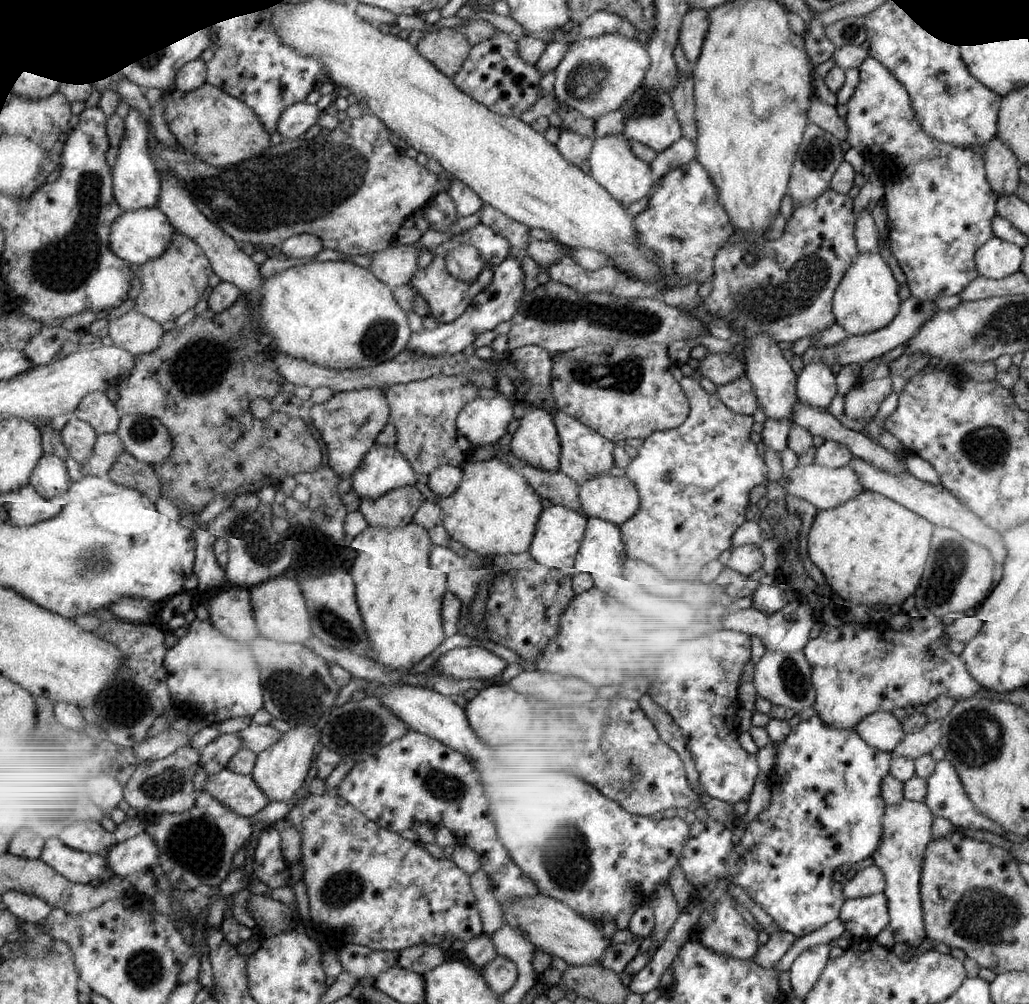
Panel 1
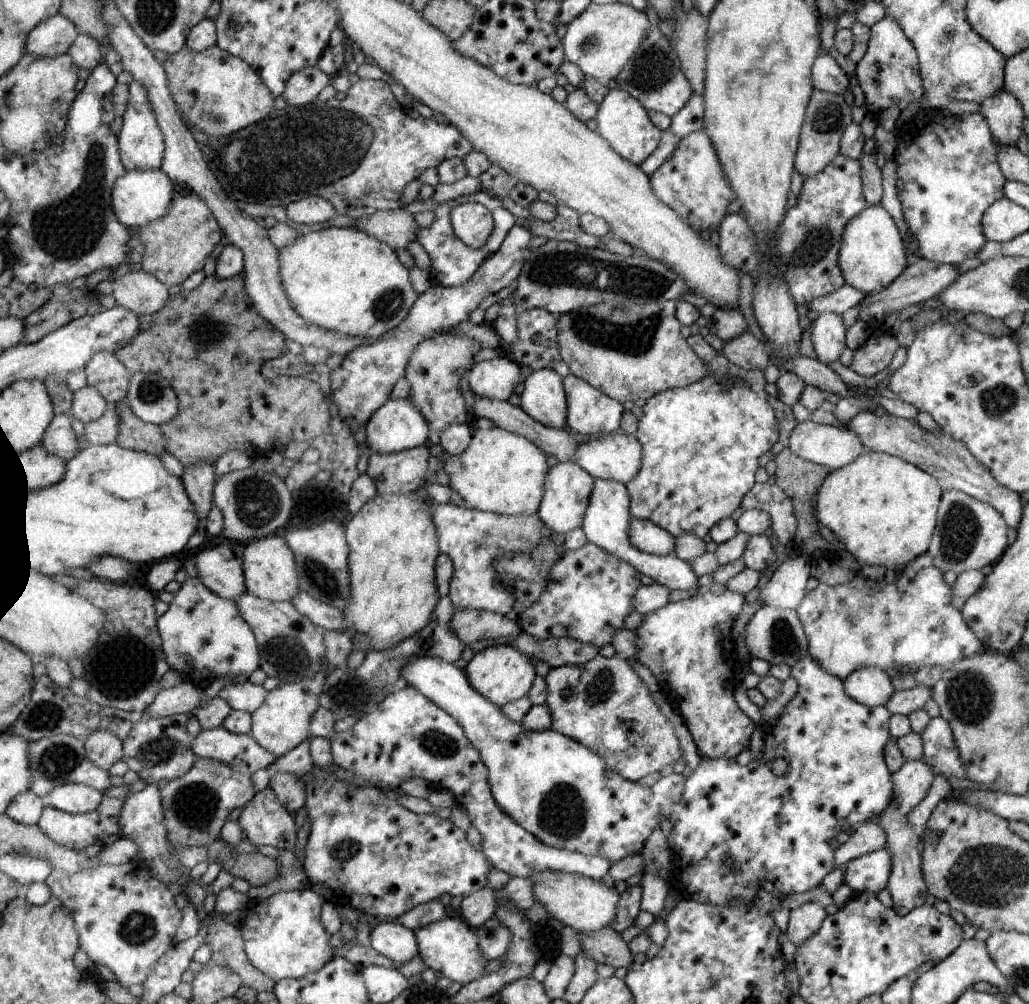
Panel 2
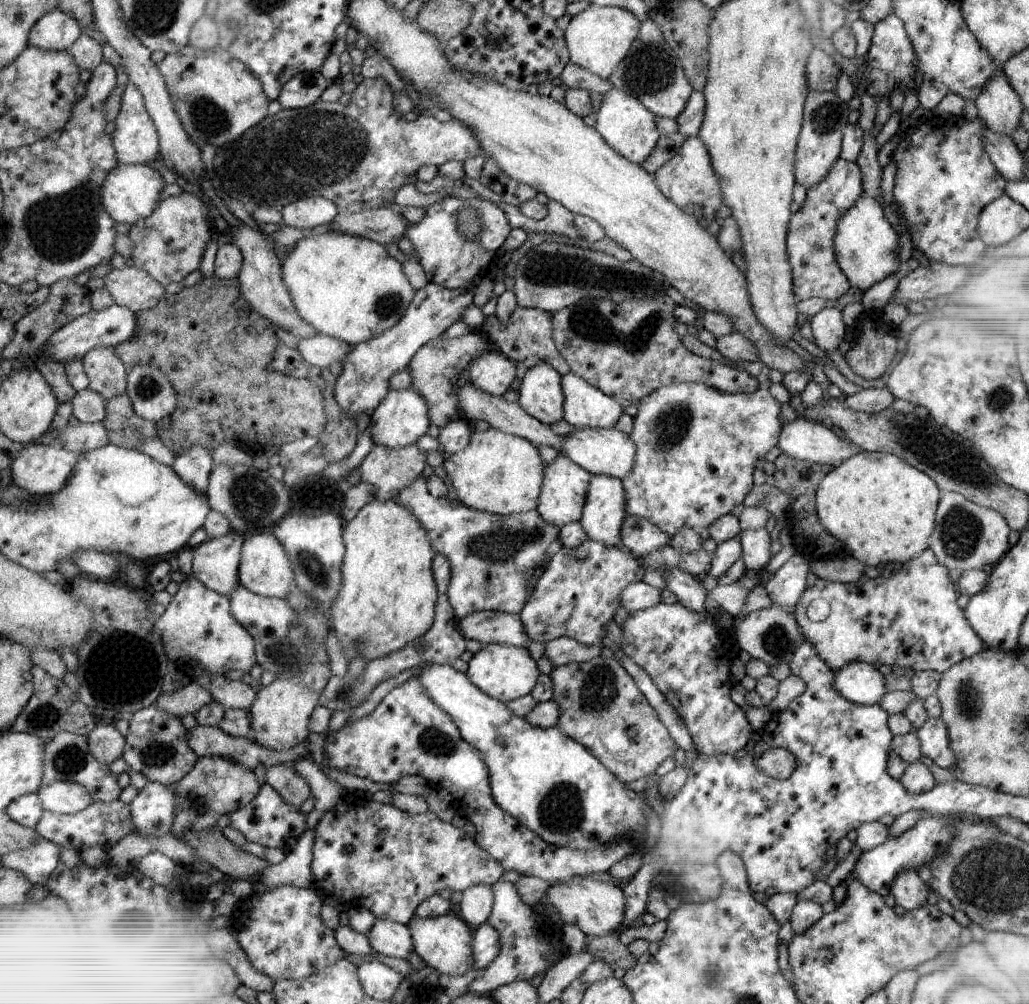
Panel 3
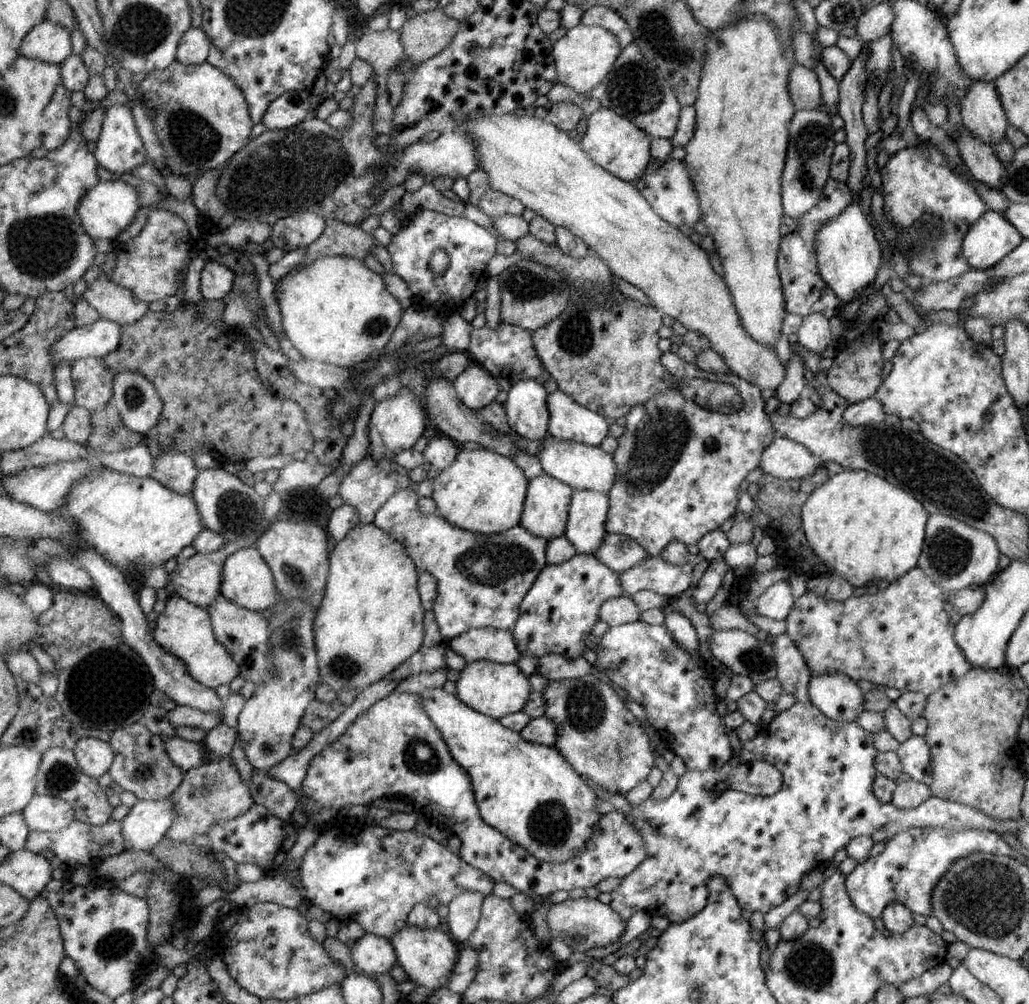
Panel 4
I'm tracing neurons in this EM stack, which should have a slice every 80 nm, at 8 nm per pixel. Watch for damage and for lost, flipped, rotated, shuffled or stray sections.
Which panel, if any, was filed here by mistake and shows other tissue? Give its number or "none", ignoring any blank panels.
none

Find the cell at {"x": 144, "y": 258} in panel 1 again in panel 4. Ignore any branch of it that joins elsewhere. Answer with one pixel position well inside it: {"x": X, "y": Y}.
{"x": 106, "y": 212}

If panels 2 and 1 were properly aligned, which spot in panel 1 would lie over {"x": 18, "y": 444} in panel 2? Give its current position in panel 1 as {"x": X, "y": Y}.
{"x": 7, "y": 478}

